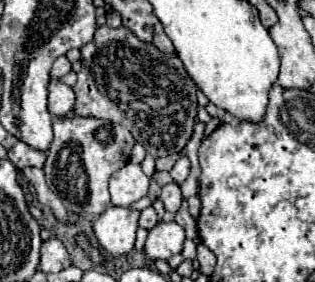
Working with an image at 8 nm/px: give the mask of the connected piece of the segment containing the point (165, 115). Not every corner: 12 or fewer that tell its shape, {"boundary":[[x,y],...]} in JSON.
{"boundary":[[127,27],[81,47],[73,115],[155,159],[193,135],[197,85]]}

